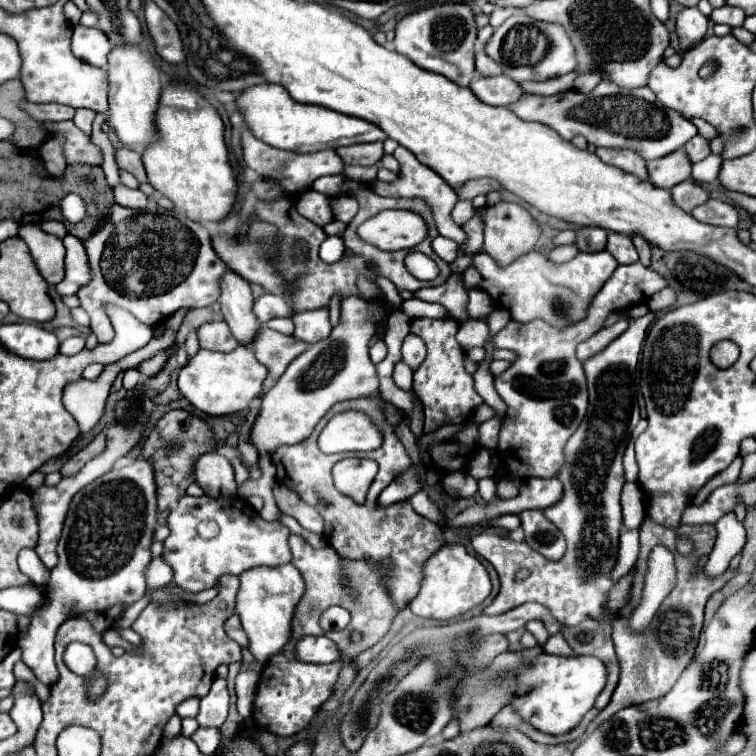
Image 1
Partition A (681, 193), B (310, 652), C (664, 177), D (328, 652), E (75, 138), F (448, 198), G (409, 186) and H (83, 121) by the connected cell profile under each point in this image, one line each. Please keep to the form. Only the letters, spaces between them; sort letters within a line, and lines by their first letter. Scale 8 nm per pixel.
A
B D
C
E
F G
H

